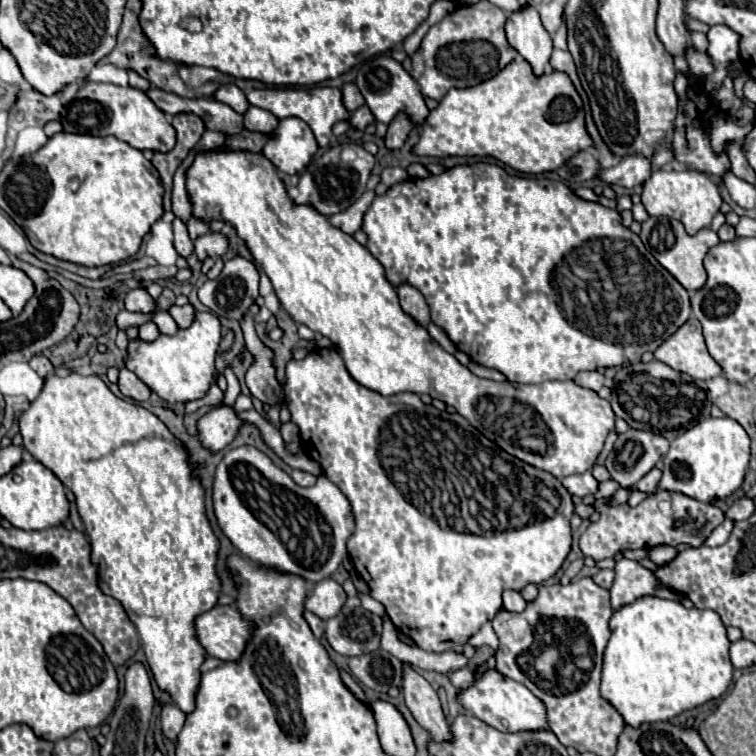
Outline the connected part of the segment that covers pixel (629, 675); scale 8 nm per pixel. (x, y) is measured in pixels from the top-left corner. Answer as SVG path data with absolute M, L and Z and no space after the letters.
M643 596L635 602L621 606L609 618L611 638L603 652L601 696L609 700L629 726L643 722L671 720L681 710L691 710L713 698L719 698L731 684L733 666L729 660L729 638L725 626L715 610L685 608L681 602L657 596Z

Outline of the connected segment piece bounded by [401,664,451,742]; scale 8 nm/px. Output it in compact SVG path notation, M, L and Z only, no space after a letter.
M403 664L403 686L401 692L405 696L405 704L411 710L413 718L431 734L433 740L449 740L449 724L445 720L445 714L441 710L437 692L431 688L431 684L417 674L411 664Z

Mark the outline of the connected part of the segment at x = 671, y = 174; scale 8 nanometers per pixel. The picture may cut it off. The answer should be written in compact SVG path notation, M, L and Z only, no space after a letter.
M655 170L651 178L643 184L643 194L641 194L643 206L649 212L649 216L669 216L677 218L683 222L689 234L699 232L701 228L711 226L711 218L719 212L721 208L721 194L717 184L703 172L675 172L675 170Z

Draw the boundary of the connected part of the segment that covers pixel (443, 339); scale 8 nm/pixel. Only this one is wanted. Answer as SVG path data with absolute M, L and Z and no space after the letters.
M431 322L431 324L429 324L429 328L427 328L427 332L431 334L431 338L433 338L433 340L443 348L443 350L447 350L449 354L455 354L455 350L457 350L457 348L455 348L455 344L447 338L447 334L445 334L441 328L437 328L437 326Z

